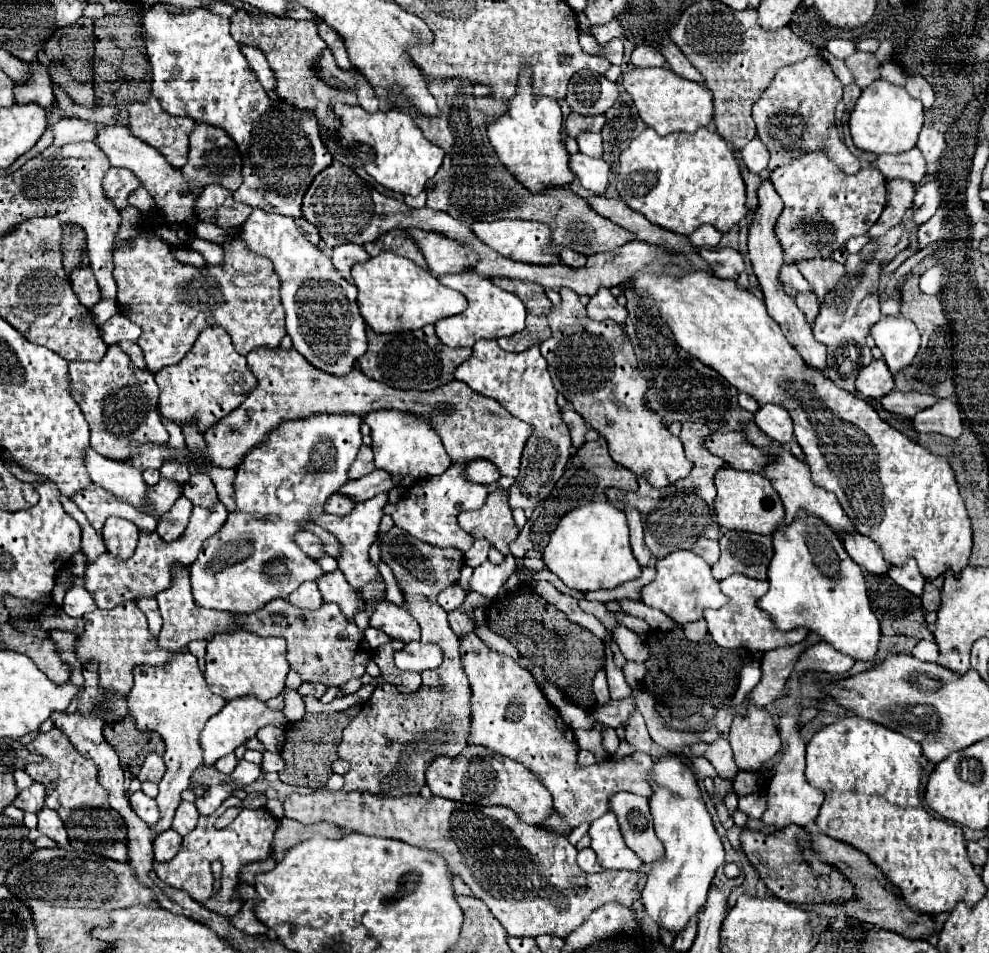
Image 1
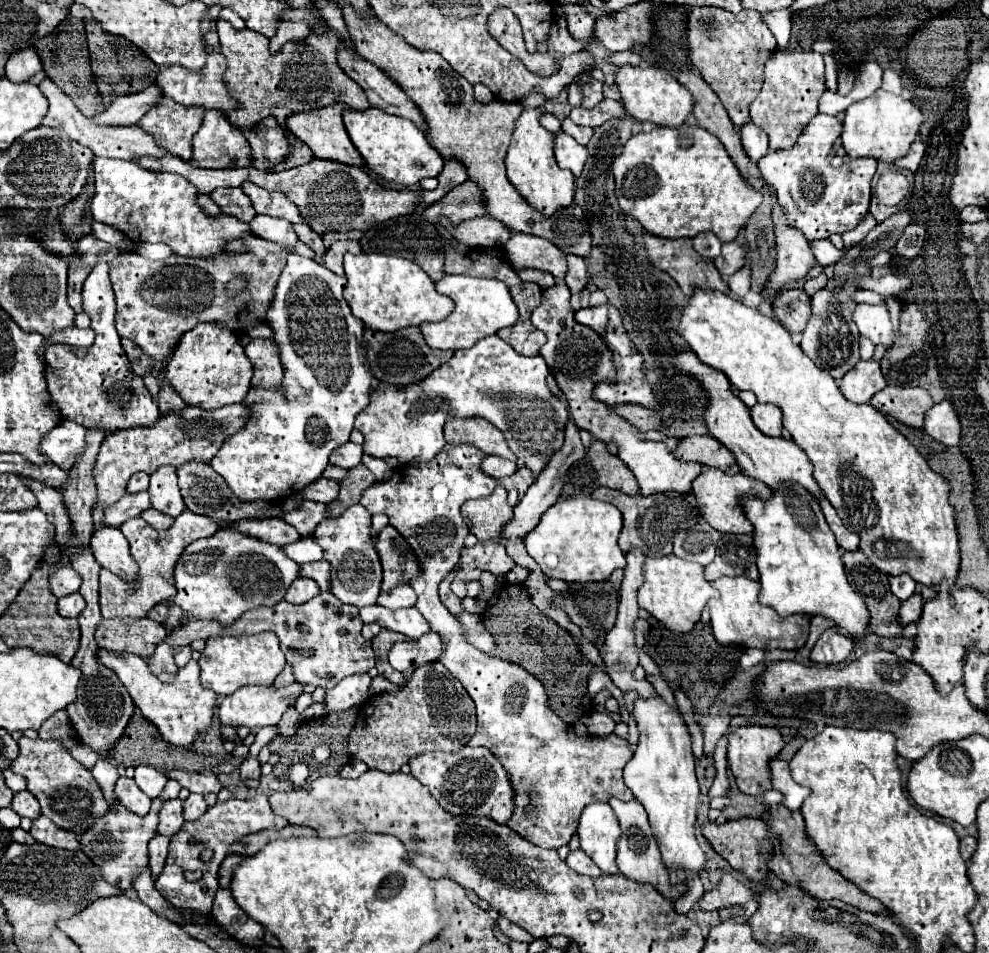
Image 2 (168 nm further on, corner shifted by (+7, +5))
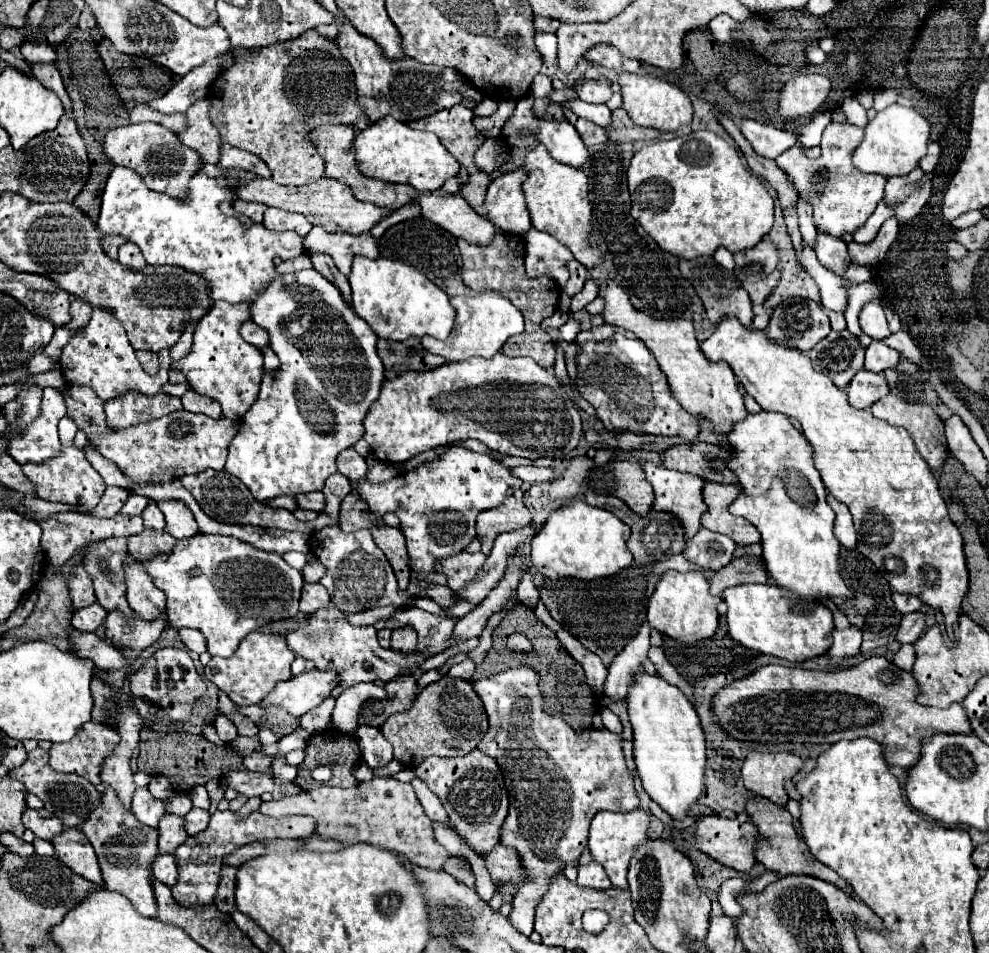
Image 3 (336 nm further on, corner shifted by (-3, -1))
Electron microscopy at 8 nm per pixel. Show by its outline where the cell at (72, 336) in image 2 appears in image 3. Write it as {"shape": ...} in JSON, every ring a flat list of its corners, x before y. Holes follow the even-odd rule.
{"shape":[[37,354,29,360,27,364,27,372,29,374,41,374,41,372,47,372,53,368,53,360,49,360,45,354]]}

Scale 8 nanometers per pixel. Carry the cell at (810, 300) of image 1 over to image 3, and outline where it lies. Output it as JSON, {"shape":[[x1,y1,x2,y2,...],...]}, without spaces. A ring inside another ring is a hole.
{"shape":[[789,298,773,310,767,338,785,348,807,352,829,332,829,318,817,302,809,298]]}

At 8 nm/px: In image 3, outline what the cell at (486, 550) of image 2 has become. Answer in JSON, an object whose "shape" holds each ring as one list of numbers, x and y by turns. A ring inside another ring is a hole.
{"shape":[[463,550,463,552,457,552,457,554,451,554,447,558,437,560,435,572,445,574,447,586,453,588,453,592,459,592,469,580,473,580,473,576,477,574,477,570,485,562,485,558,487,556,483,552,469,554]]}

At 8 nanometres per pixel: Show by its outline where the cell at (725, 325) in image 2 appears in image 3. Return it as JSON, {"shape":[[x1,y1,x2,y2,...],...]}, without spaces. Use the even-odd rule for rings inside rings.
{"shape":[[727,318,719,322,715,326,713,336,701,344,701,350,713,362,727,362,735,372,737,380,745,386,747,394,751,394,763,410,783,412,799,420,805,438,815,448,815,468,819,470,823,484,853,514,853,522,857,528,857,550,875,564,875,568,889,582,891,590,899,594,913,594,923,604,931,606,933,610,939,610,945,616,949,640,955,640,951,626,959,618,961,602,967,592,963,538,957,526,951,522,937,480,929,472,927,462,917,452,909,432,905,428,889,426,885,420,875,418,871,410,851,408,847,402,847,394,835,384,831,384,829,376,815,372,807,354,773,344,771,340,767,340,765,330,743,328,737,318]]}

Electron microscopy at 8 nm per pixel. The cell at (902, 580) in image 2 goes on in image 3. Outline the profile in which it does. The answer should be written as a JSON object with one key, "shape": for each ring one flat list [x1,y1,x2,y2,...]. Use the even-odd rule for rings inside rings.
{"shape":[[893,594,893,602,895,602,895,608,901,612,901,614,909,614,909,612,917,612,921,610,921,600,917,600,917,596,909,596,909,594]]}

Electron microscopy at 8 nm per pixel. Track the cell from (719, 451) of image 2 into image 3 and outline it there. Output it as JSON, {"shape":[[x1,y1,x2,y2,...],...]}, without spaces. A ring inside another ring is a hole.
{"shape":[[695,444,695,446,673,446,663,452,663,466,687,474,695,474,707,482,717,482,717,484,735,484,733,472,725,468,723,462,713,460,713,456,727,458,727,452,721,446,713,444]]}

